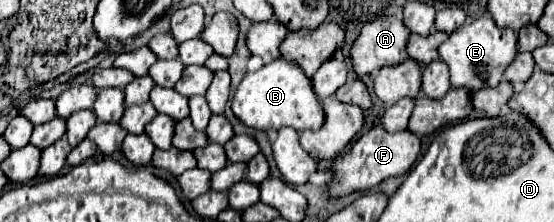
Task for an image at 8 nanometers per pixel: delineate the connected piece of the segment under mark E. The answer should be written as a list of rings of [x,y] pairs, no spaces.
[[[482,17],[450,33],[450,37],[440,45],[438,53],[440,59],[450,67],[452,87],[464,87],[470,91],[496,87],[518,53],[518,33],[508,27],[498,27],[492,17]]]

